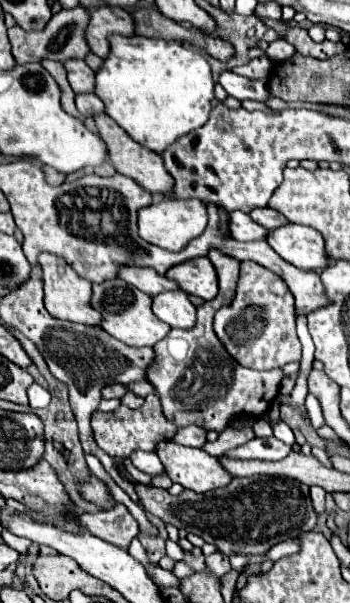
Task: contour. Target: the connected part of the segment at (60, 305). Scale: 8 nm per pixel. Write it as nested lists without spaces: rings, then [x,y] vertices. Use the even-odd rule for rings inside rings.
[[[40,253],[38,265],[42,271],[44,293],[46,293],[44,303],[52,317],[74,321],[74,323],[84,323],[84,325],[100,325],[102,317],[98,315],[98,311],[90,307],[90,283],[86,279],[82,279],[62,257],[56,257],[52,253]]]

